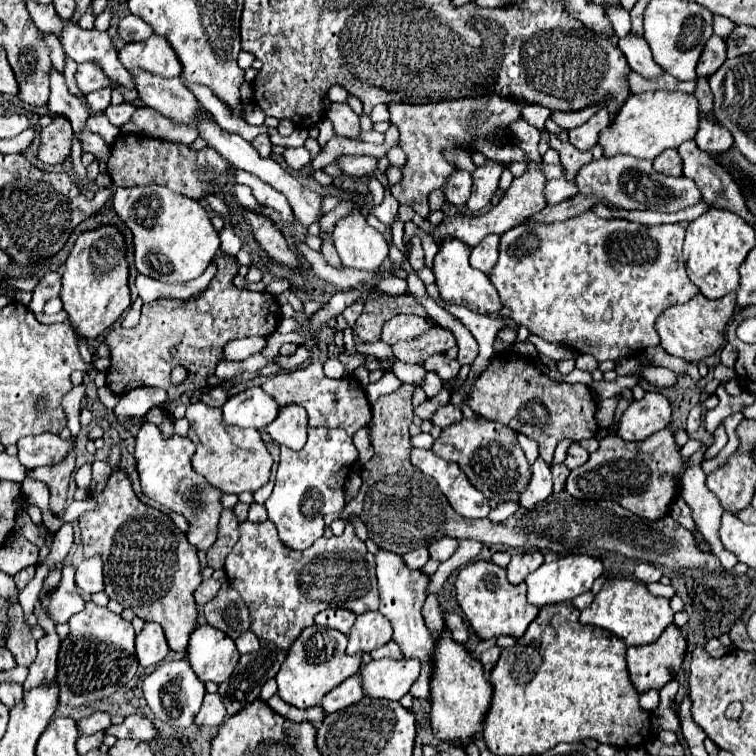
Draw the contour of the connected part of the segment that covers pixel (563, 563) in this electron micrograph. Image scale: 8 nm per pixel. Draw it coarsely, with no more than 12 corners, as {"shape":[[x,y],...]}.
{"shape":[[588,554],[542,564],[526,578],[538,608],[588,592],[602,562]]}

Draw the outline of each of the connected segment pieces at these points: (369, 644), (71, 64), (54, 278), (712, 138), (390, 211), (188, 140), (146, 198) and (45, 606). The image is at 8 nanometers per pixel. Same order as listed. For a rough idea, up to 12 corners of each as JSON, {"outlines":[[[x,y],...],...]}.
{"outlines":[[[380,612],[356,618],[346,654],[372,652],[392,638]],[[66,56],[63,74],[71,94],[83,94],[75,81],[77,64]],[[46,274],[32,292],[34,314],[60,294],[62,276]],[[700,120],[696,144],[710,155],[730,150],[732,134],[722,124]],[[386,186],[384,202],[370,208],[380,222],[392,224],[398,212],[398,200]],[[136,108],[122,134],[144,134],[192,144],[192,128],[166,120],[154,108]],[[164,186],[118,188],[136,270],[198,278],[220,248],[196,200]],[[64,566],[60,584],[42,596],[42,610],[56,624],[84,608],[75,567]]]}

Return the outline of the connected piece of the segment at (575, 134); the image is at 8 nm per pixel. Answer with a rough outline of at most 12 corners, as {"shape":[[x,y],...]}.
{"shape":[[606,108],[568,132],[570,144],[588,152],[610,122]]}

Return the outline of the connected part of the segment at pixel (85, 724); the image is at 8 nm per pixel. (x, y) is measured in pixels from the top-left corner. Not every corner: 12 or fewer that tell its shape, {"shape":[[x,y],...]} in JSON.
{"shape":[[102,710],[78,722],[80,734],[94,734],[110,726]]}

